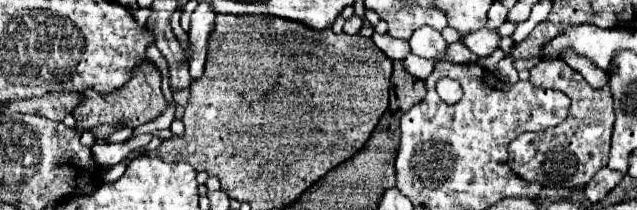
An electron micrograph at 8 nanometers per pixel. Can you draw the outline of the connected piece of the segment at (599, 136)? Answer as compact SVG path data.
M542 60L530 70L530 82L534 86L544 86L552 90L564 92L572 104L566 120L560 126L542 130L542 132L526 132L514 138L508 146L508 162L514 174L528 182L540 182L542 186L556 188L582 188L590 182L590 178L608 164L610 152L610 136L614 126L614 102L610 88L604 86L594 90L582 78L582 74L574 72L562 60Z

